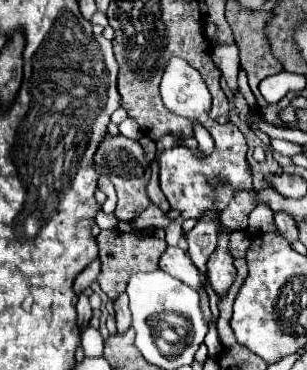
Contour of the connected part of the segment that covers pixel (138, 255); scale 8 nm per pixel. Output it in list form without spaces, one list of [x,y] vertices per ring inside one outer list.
[[[108,229],[108,231],[100,231],[100,235],[96,237],[98,243],[98,259],[102,263],[100,275],[96,277],[96,281],[100,283],[102,291],[116,299],[118,293],[122,293],[126,289],[126,283],[130,279],[130,275],[138,273],[138,271],[154,271],[158,269],[158,261],[162,257],[162,253],[166,251],[166,241],[158,239],[154,235],[136,235],[136,233],[122,233],[118,229]]]

